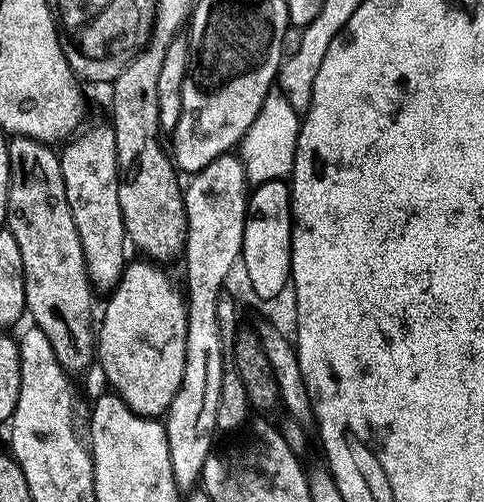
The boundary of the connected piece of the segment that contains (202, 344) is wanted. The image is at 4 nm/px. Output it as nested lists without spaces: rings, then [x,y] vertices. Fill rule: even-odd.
[[[233,153],[222,154],[212,164],[208,164],[193,175],[185,183],[184,201],[186,203],[186,359],[184,360],[184,380],[180,380],[180,388],[167,408],[164,415],[164,425],[168,436],[168,448],[172,460],[172,476],[175,482],[197,483],[202,477],[205,461],[215,449],[214,434],[218,430],[216,424],[216,408],[220,408],[220,384],[224,372],[228,369],[228,358],[222,348],[222,333],[220,320],[216,316],[218,297],[224,292],[222,286],[230,269],[235,269],[242,252],[244,240],[244,224],[246,223],[246,203],[248,201],[248,181],[242,161]]]

